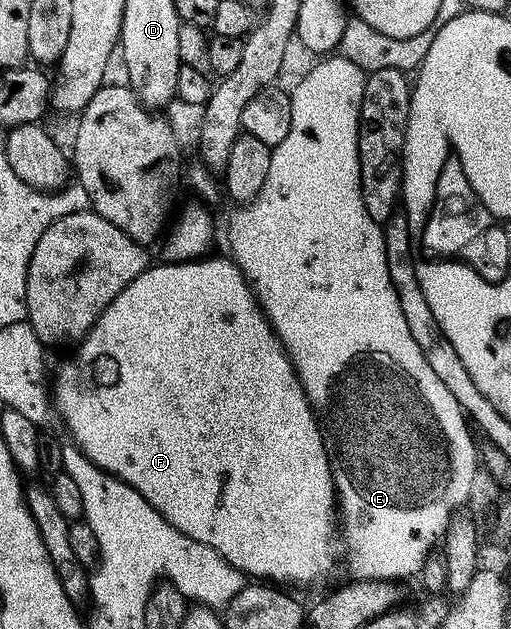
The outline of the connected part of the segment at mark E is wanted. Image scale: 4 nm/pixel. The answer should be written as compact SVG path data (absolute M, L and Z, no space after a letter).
M326 56L315 61L314 67L296 90L289 93L291 100L291 130L278 146L270 152L268 177L264 179L264 188L250 202L239 205L230 218L230 250L232 261L242 270L249 282L258 304L261 306L270 327L278 333L286 355L298 374L300 384L308 396L310 406L324 431L326 455L330 461L330 471L334 477L336 510L340 515L340 534L344 539L344 550L350 553L350 566L359 579L384 578L399 580L409 574L417 575L424 560L439 545L446 533L450 518L455 511L465 507L472 492L473 477L480 472L480 450L474 447L471 423L463 414L456 396L440 384L436 372L432 372L424 352L412 340L408 332L408 323L404 321L404 312L396 300L396 288L388 274L388 262L385 259L385 236L383 227L364 208L364 196L360 188L360 160L358 159L358 117L364 96L364 84L367 71L360 69L352 60L341 56Z

